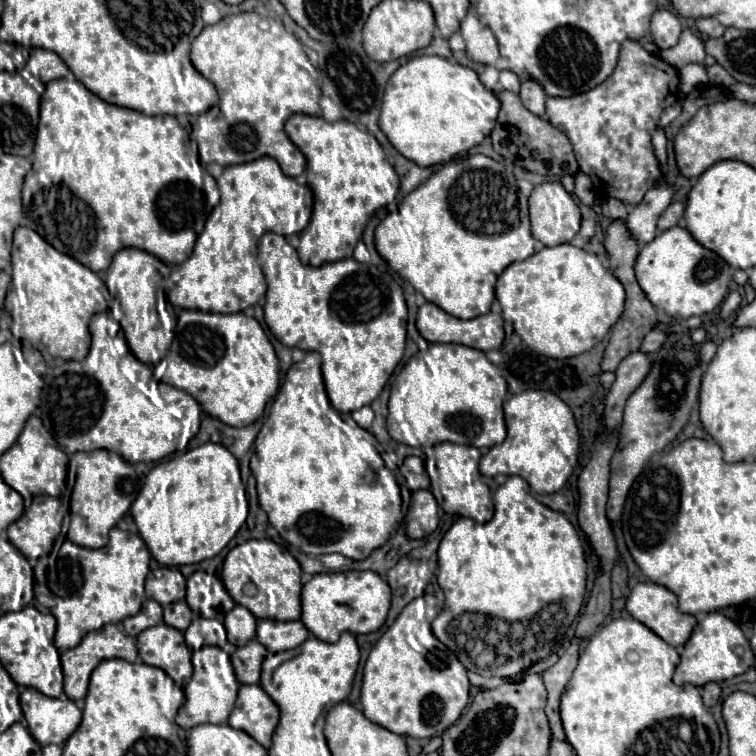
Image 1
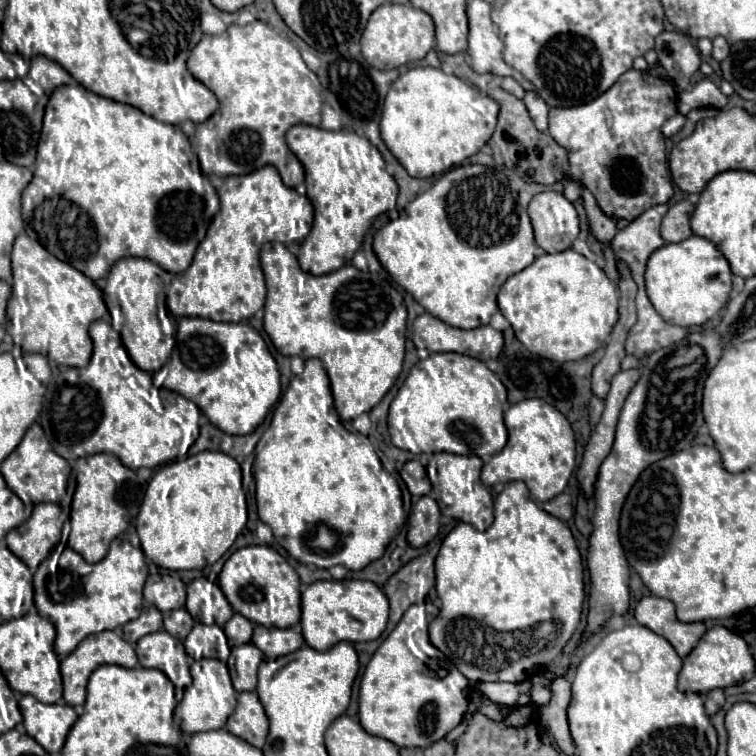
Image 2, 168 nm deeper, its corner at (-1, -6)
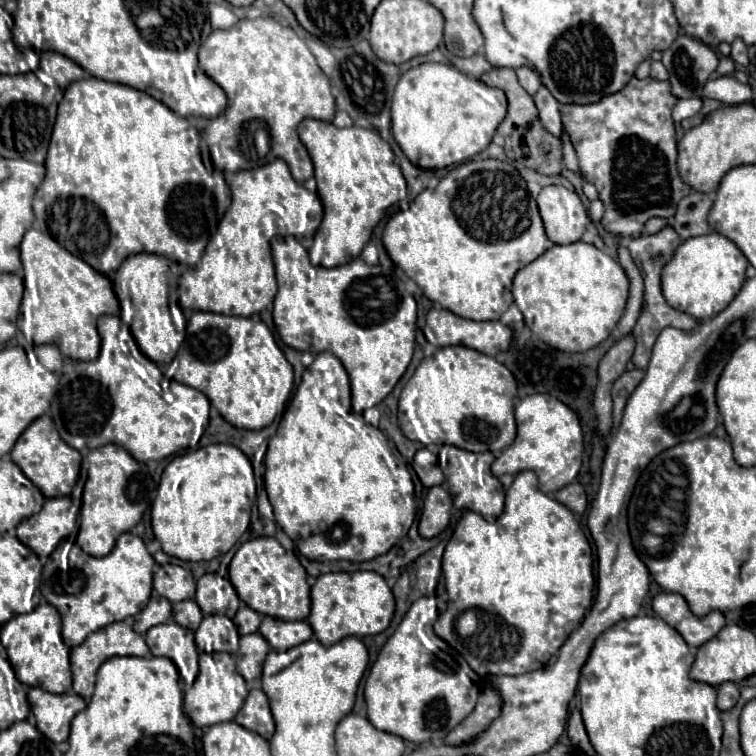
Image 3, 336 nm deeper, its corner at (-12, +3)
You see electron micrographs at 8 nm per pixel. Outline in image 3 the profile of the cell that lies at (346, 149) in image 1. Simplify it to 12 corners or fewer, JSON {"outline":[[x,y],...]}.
{"outline":[[304,119],[324,219],[320,267],[360,255],[406,197],[374,129]]}

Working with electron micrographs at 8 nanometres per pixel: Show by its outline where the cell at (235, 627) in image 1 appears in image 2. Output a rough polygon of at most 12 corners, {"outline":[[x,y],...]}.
{"outline":[[241,614],[223,626],[231,648],[251,642],[253,624]]}

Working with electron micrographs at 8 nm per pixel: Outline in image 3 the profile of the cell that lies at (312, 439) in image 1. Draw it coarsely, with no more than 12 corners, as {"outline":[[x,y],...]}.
{"outline":[[318,353],[264,457],[312,561],[370,561],[416,514],[384,433]]}

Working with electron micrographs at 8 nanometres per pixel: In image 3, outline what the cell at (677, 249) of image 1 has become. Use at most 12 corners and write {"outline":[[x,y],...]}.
{"outline":[[720,233],[682,241],[662,273],[678,311],[708,319],[746,281],[748,259]]}

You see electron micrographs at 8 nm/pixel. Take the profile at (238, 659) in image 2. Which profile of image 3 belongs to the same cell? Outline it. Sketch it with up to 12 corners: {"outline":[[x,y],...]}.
{"outline":[[260,633],[240,637],[238,673],[260,677],[270,645]]}

